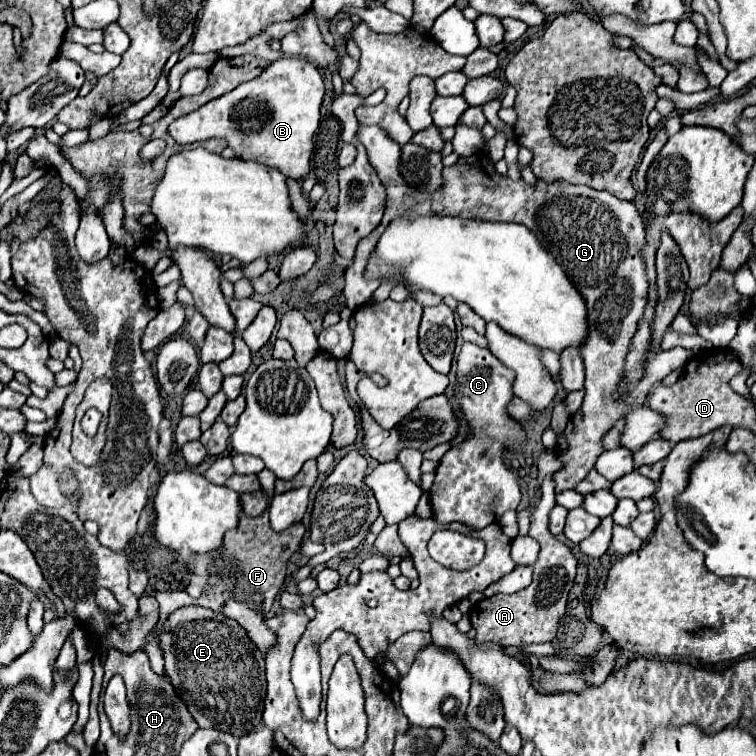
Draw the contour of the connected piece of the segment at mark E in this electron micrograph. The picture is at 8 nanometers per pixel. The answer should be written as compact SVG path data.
M180 607L170 613L156 635L164 655L164 673L200 729L212 727L242 737L262 723L266 697L264 655L236 621L212 609Z

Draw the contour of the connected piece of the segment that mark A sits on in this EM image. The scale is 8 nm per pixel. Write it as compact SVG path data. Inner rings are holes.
M552 475L544 477L540 489L542 489L542 499L530 517L530 537L534 537L540 543L538 559L532 565L534 567L532 583L526 589L512 595L500 593L494 597L484 597L472 607L470 619L472 619L472 627L476 629L478 643L492 641L500 647L506 647L506 645L520 647L520 645L530 645L530 643L552 641L558 633L560 619L566 611L566 597L576 577L576 559L572 551L548 531L548 513L556 505L554 503L556 491L554 491Z

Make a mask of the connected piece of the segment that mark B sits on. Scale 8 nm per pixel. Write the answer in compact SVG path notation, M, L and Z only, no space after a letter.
M282 57L262 71L260 77L240 83L234 91L176 119L168 127L168 135L180 145L222 137L238 159L258 161L280 169L286 177L302 179L310 171L314 153L312 139L320 125L322 97L324 83L318 67L302 57Z

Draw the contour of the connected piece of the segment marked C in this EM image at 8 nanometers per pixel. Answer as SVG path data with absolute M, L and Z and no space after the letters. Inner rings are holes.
M476 343L462 345L458 355L458 393L454 399L462 405L472 437L450 449L436 471L436 481L430 489L430 507L438 523L450 525L458 521L478 531L518 507L520 489L516 473L510 471L504 459L504 451L510 445L526 441L526 431L506 413L506 405L514 397L512 383L514 373L490 349L482 349Z

